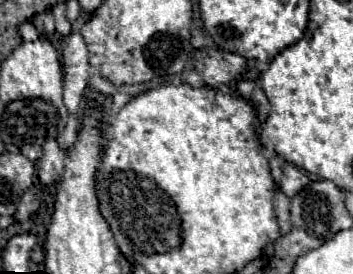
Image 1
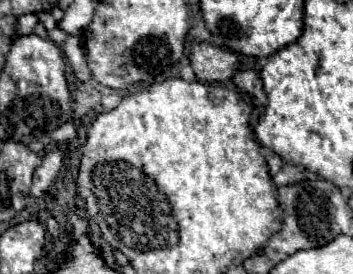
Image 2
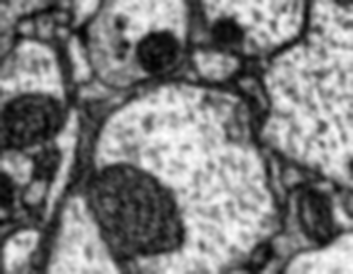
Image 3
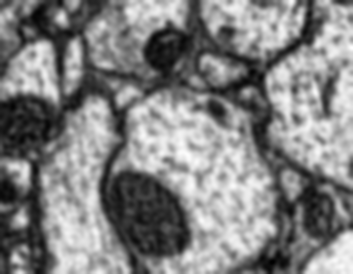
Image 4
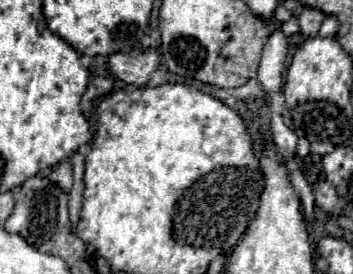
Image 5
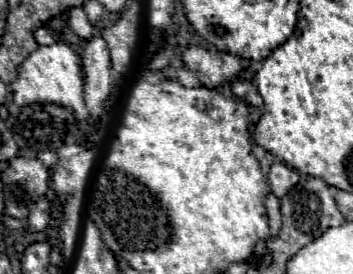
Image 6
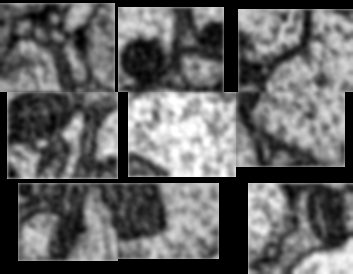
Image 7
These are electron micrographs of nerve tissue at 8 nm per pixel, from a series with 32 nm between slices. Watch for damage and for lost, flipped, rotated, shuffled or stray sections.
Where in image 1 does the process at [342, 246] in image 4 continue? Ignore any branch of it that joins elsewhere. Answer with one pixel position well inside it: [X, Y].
[350, 271]

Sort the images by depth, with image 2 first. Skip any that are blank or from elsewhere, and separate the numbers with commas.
2, 7, 3, 5, 1, 6, 4

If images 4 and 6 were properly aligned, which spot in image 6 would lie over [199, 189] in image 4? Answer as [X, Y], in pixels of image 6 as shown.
[184, 185]

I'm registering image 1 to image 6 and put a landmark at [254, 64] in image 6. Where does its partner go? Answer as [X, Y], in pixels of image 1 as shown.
[260, 65]

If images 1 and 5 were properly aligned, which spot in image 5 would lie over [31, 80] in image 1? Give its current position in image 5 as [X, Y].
[318, 82]

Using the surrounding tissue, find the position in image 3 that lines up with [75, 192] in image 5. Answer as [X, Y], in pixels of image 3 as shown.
[280, 193]

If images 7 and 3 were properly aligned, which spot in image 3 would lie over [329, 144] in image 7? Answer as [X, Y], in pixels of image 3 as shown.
[337, 161]

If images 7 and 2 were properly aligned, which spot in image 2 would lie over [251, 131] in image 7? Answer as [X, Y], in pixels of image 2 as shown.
[259, 148]

